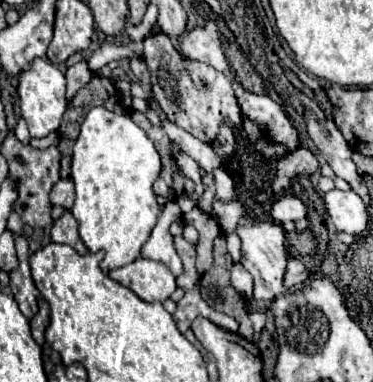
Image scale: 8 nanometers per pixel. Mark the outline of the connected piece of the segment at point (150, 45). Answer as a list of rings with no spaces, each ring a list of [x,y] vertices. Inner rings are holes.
[[[155,33],[145,39],[143,59],[145,59],[147,67],[151,69],[153,95],[157,99],[157,103],[161,105],[161,109],[167,113],[169,121],[177,123],[179,127],[189,131],[193,137],[197,137],[199,141],[209,143],[209,145],[215,143],[217,131],[223,123],[229,123],[233,127],[233,131],[237,131],[241,127],[241,111],[235,101],[231,83],[223,73],[219,73],[211,65],[195,61],[195,69],[189,69],[187,77],[183,77],[179,73],[179,69],[185,65],[185,59],[177,53],[177,49],[173,47],[171,39],[165,33]],[[199,81],[203,81],[205,87],[201,87]]]

